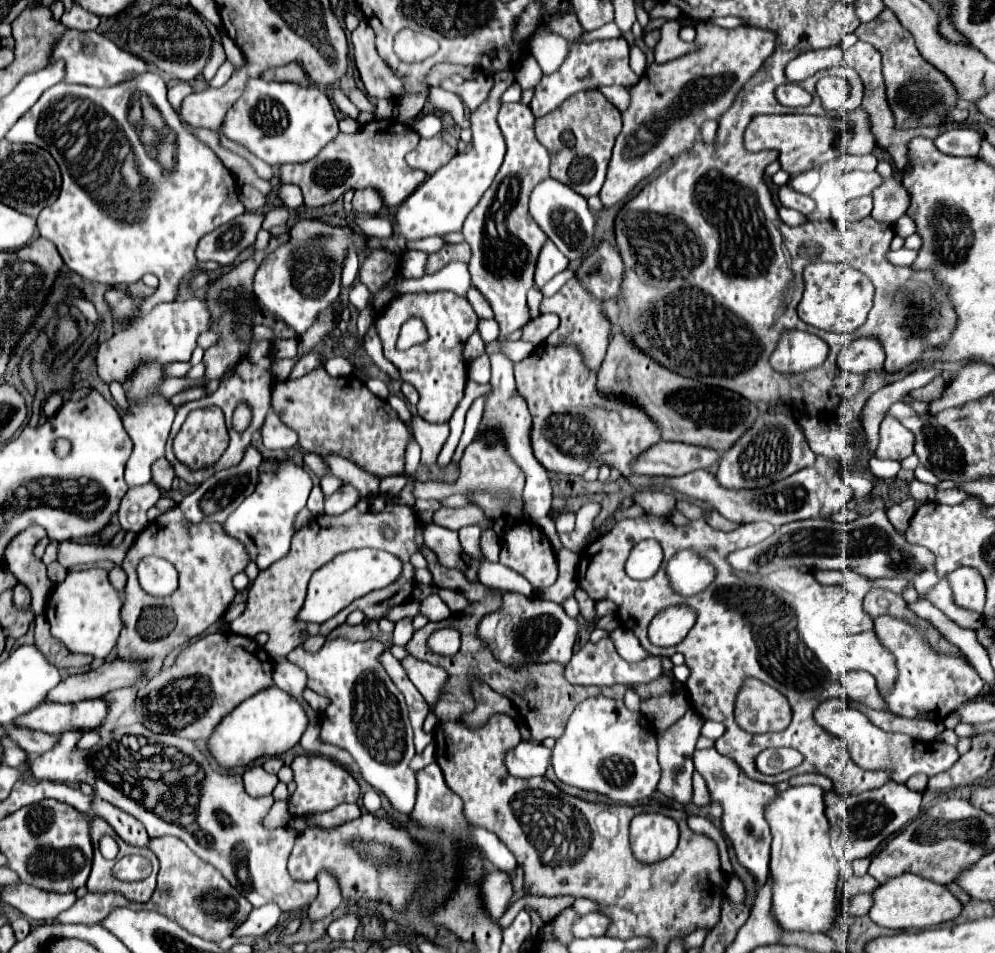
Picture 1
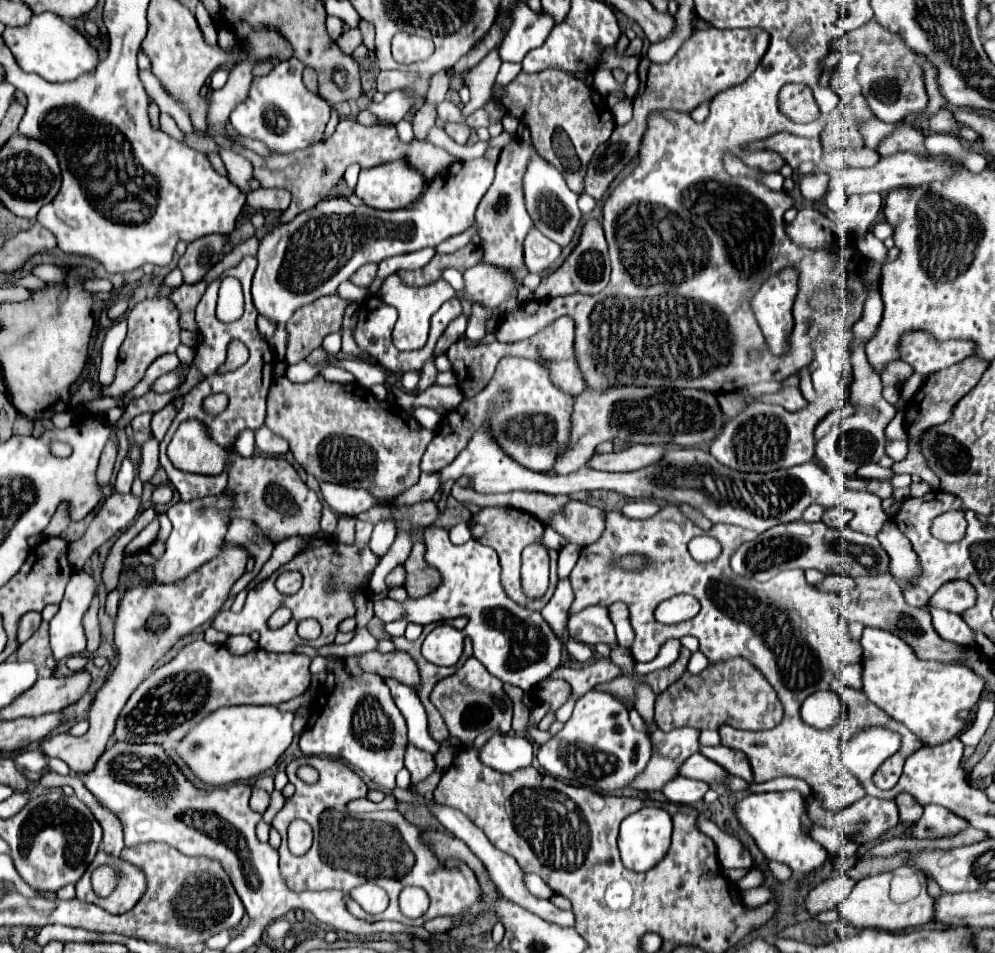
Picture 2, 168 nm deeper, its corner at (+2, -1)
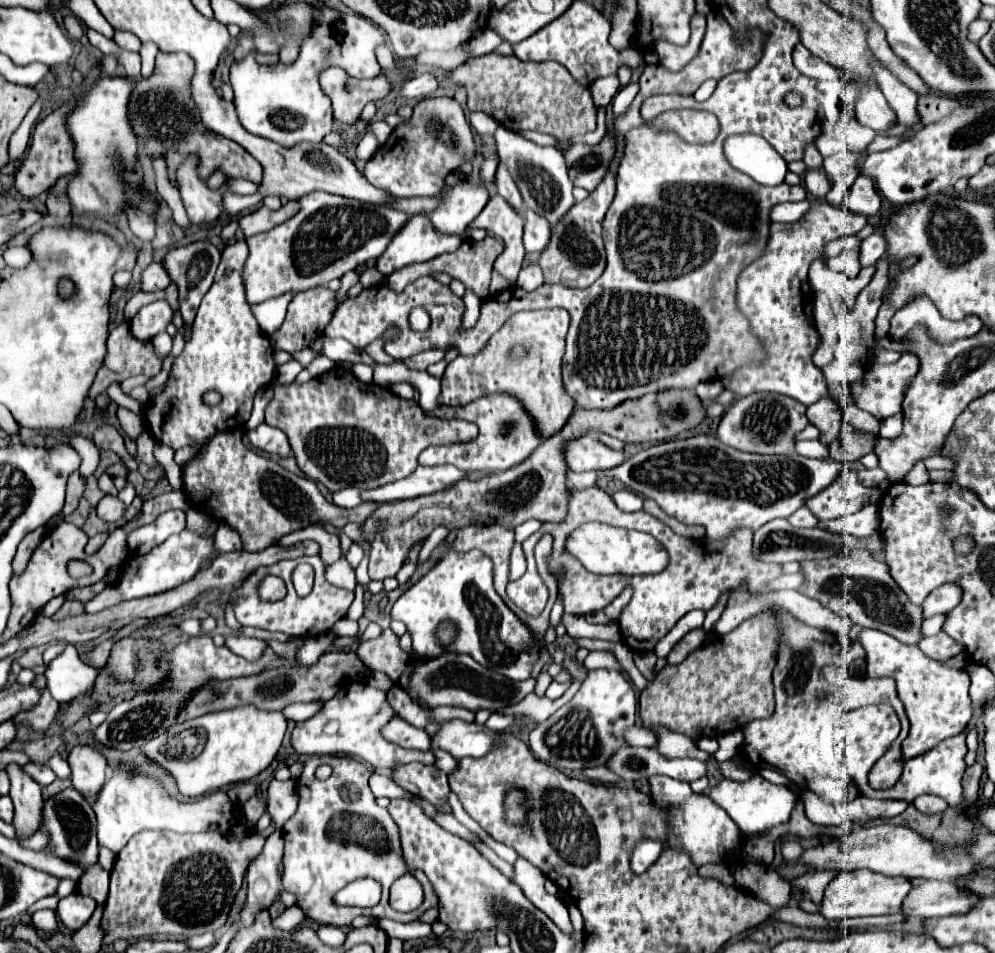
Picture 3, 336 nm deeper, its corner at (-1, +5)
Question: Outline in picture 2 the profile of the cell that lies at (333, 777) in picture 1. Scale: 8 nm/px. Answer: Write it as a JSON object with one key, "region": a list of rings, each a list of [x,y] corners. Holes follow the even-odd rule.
{"region":[[[299,757],[299,759],[293,759],[289,765],[287,765],[287,777],[289,781],[295,785],[295,795],[285,803],[285,807],[275,815],[273,819],[273,827],[281,833],[283,837],[283,843],[279,847],[279,855],[281,855],[281,861],[279,861],[279,867],[281,867],[281,875],[287,883],[287,887],[291,891],[325,891],[325,889],[337,889],[337,891],[343,891],[343,893],[349,893],[353,887],[359,887],[363,883],[375,883],[379,887],[383,887],[389,895],[389,907],[381,913],[381,915],[369,915],[361,909],[359,903],[355,903],[353,899],[345,897],[345,903],[347,903],[347,911],[357,917],[357,919],[363,919],[363,921],[383,921],[383,919],[389,919],[389,921],[399,921],[403,925],[409,925],[409,927],[421,927],[425,921],[429,919],[435,919],[439,915],[459,915],[463,909],[471,907],[471,905],[479,905],[481,903],[481,893],[479,893],[479,879],[473,875],[473,869],[467,867],[465,861],[459,861],[459,859],[441,859],[433,847],[423,839],[423,831],[419,827],[415,827],[413,823],[409,823],[399,811],[377,811],[377,813],[363,813],[363,815],[349,815],[347,813],[347,804],[355,799],[363,798],[367,795],[368,787],[355,773],[351,771],[345,763],[337,761],[337,759],[329,759],[329,757]],[[301,765],[311,765],[319,771],[319,781],[315,785],[307,785],[303,783],[299,777],[297,777],[297,767]],[[295,819],[303,819],[307,821],[311,827],[313,827],[313,847],[303,855],[303,857],[297,857],[289,851],[287,847],[287,827],[291,821]],[[409,885],[415,885],[415,887],[421,887],[427,891],[429,899],[431,899],[431,905],[429,905],[429,911],[419,917],[419,919],[409,919],[401,913],[399,909],[399,893],[409,887]]]}

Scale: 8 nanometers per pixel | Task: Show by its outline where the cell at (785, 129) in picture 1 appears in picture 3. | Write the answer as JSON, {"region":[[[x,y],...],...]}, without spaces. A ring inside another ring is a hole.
{"region":[[[810,143],[806,147],[806,155],[804,155],[804,163],[808,165],[808,169],[822,169],[822,155],[818,153],[818,149],[814,147],[814,143]]]}

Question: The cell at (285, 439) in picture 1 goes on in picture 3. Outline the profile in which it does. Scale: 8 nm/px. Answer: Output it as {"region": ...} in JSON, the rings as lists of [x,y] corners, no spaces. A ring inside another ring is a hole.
{"region":[[[266,423],[258,425],[254,431],[248,431],[246,435],[248,435],[250,443],[264,453],[272,453],[272,455],[280,455],[280,457],[290,457],[290,453],[292,453],[288,437],[280,429],[270,427]]]}

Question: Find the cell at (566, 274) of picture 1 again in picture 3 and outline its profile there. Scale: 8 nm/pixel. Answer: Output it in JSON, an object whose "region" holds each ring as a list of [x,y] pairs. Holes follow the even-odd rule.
{"region":[[[528,265],[528,267],[522,267],[520,269],[520,275],[518,275],[518,287],[524,289],[524,291],[534,291],[538,289],[540,285],[544,283],[544,277],[542,277],[542,271],[538,265]]]}

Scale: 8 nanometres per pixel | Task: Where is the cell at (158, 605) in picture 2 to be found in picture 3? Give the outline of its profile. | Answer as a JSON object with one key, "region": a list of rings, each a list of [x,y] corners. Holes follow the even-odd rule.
{"region":[[[82,745],[72,747],[68,755],[72,767],[72,785],[86,799],[96,799],[98,791],[106,781],[106,759],[98,753],[96,747]]]}

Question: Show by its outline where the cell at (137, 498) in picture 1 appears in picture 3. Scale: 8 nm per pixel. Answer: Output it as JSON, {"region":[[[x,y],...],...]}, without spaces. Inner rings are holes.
{"region":[[[104,495],[100,499],[100,503],[96,505],[96,515],[102,519],[102,521],[118,521],[122,515],[124,515],[126,507],[120,503],[118,497],[112,497],[112,495]]]}

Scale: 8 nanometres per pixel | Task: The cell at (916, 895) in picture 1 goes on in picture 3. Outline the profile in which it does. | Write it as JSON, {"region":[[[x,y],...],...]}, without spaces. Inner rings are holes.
{"region":[[[856,869],[856,871],[840,871],[824,889],[824,899],[820,903],[822,917],[828,921],[848,919],[848,917],[862,917],[862,915],[886,915],[886,913],[900,913],[902,901],[910,891],[910,883],[906,877],[886,877],[874,873],[870,869]]]}

